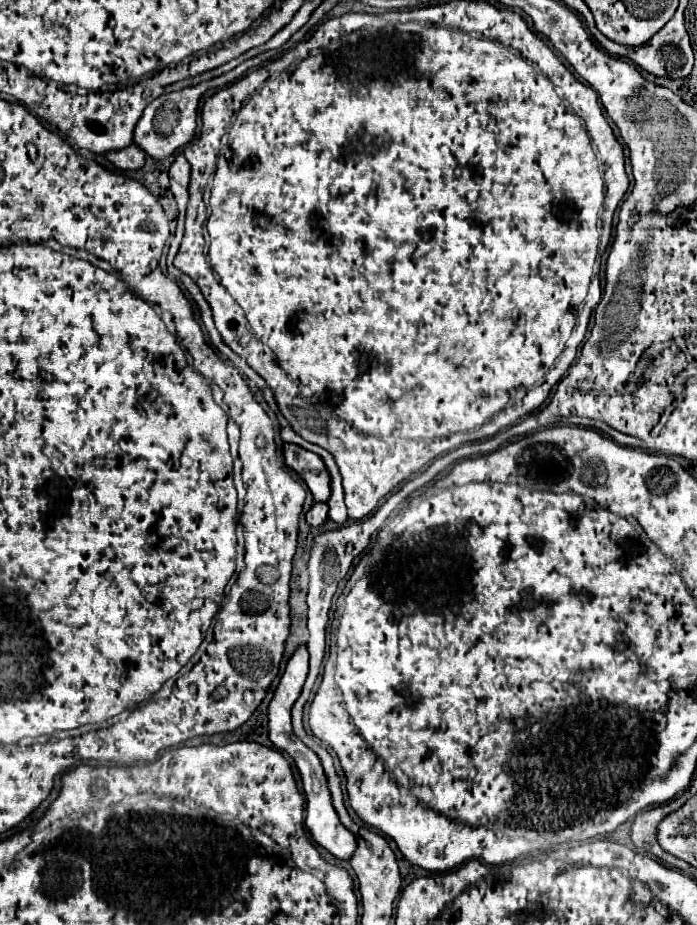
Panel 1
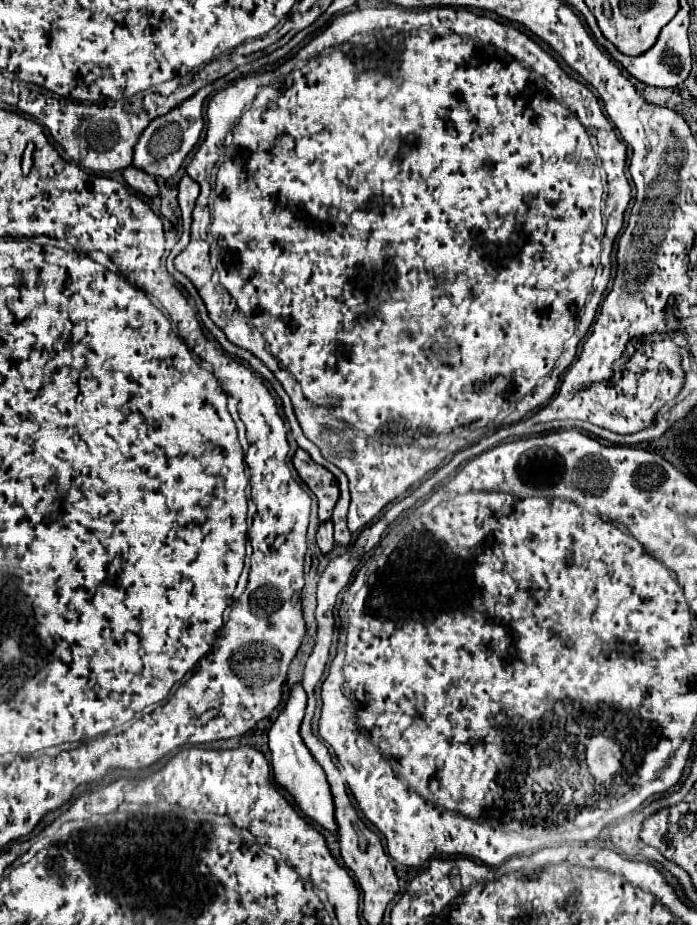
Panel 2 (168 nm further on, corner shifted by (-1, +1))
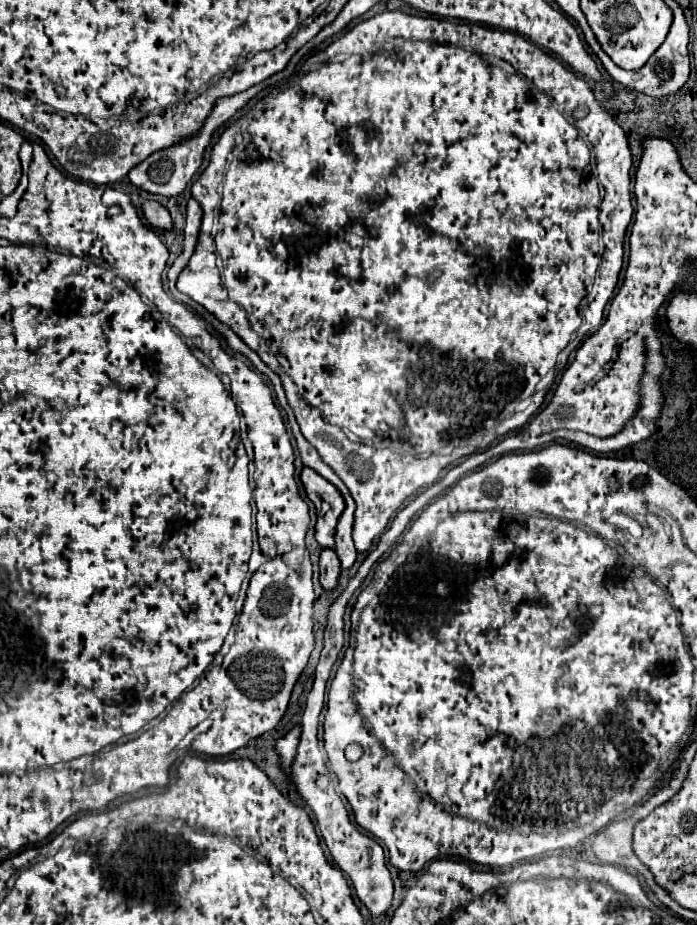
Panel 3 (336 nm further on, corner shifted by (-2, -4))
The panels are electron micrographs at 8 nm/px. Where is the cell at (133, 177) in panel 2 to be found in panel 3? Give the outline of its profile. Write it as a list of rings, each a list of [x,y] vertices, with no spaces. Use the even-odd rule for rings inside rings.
[[[144,202],[142,210],[144,210],[144,216],[146,216],[150,226],[160,228],[164,232],[172,230],[172,218],[164,206],[160,206],[158,202]]]

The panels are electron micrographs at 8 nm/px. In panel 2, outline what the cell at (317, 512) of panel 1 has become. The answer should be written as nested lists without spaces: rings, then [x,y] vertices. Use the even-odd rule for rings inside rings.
[[[323,521],[319,523],[317,529],[317,545],[323,553],[329,553],[333,549],[333,521]]]

